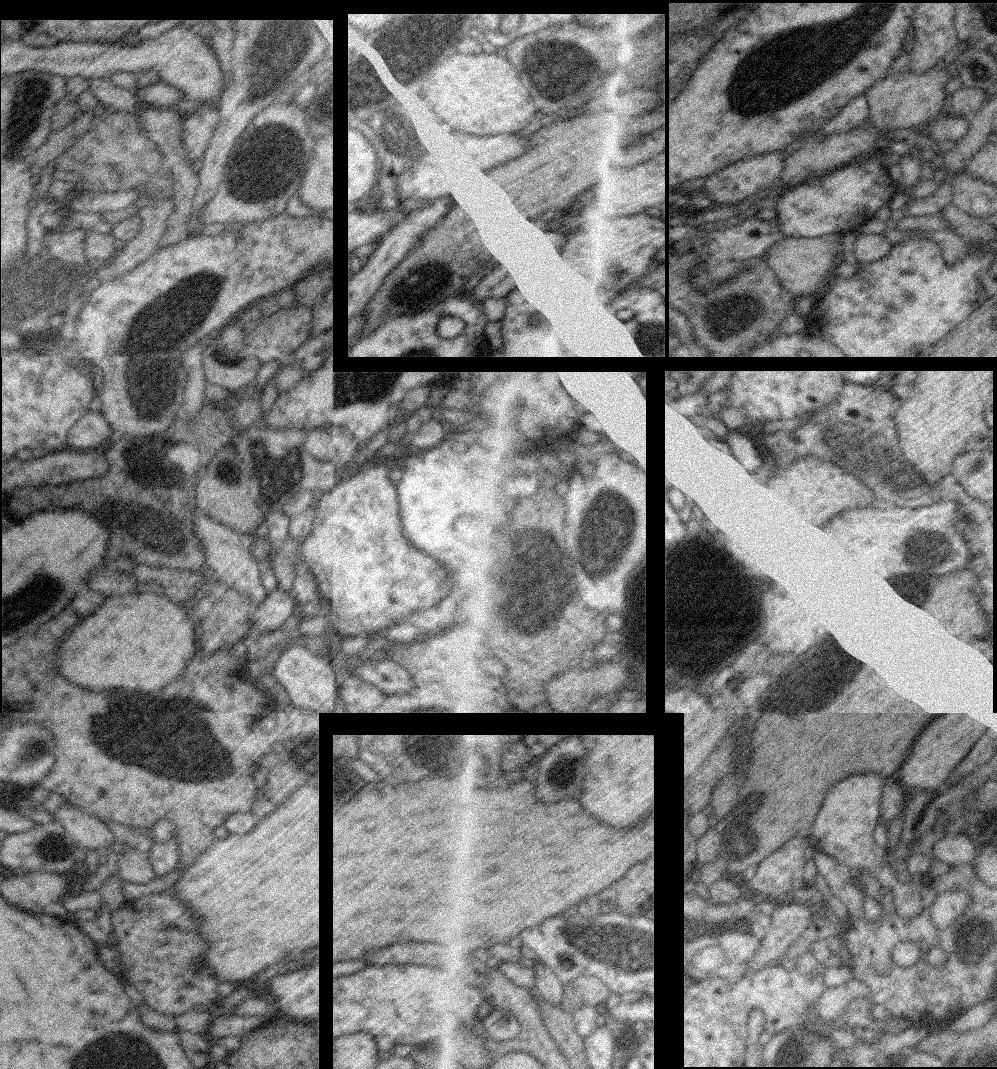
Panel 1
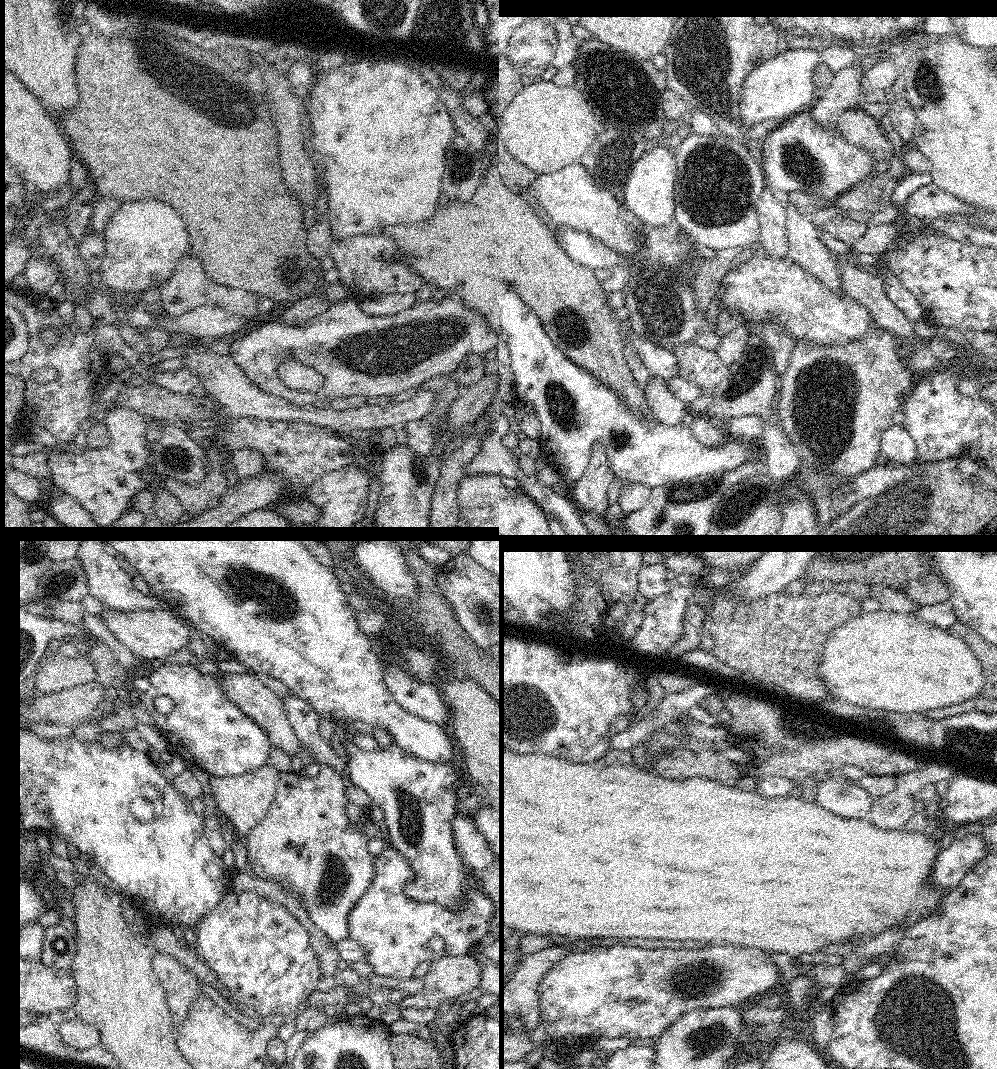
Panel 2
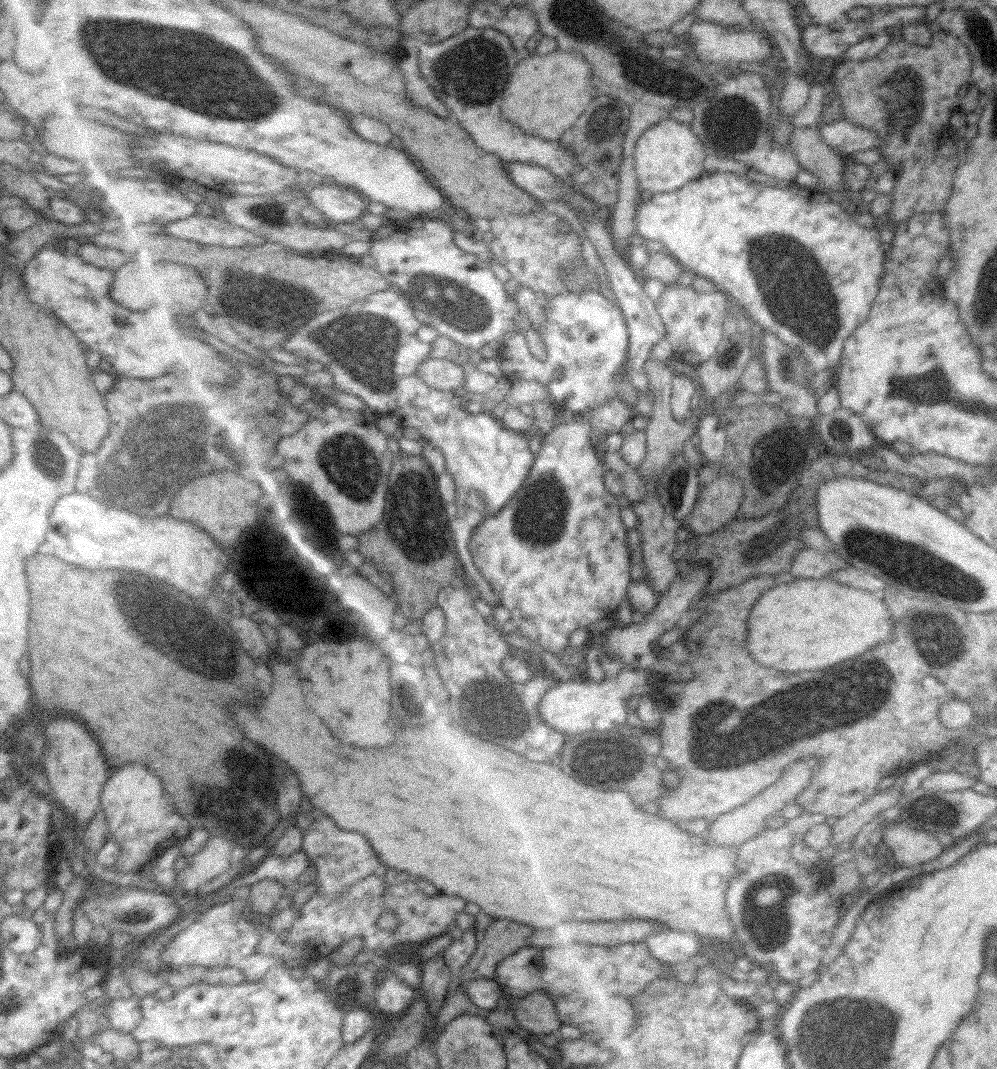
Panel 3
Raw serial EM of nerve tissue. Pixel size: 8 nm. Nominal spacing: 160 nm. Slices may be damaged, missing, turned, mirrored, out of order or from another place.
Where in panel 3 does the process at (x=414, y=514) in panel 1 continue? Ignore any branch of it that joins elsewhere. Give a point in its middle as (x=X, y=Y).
(x=370, y=345)

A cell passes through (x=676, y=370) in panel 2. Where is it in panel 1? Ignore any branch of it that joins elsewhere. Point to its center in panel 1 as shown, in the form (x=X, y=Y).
(x=353, y=298)

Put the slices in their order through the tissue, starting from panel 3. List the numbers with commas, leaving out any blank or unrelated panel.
3, 1, 2

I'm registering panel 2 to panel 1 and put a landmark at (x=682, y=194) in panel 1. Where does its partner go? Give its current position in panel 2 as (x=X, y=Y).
(x=345, y=736)

